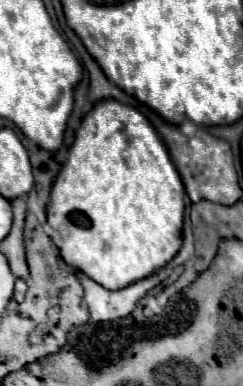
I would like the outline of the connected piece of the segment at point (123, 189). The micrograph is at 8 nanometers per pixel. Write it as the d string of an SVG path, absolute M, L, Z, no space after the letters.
M102 99L82 119L48 203L50 237L62 259L106 289L122 289L166 265L182 245L184 185L150 121L136 109Z

